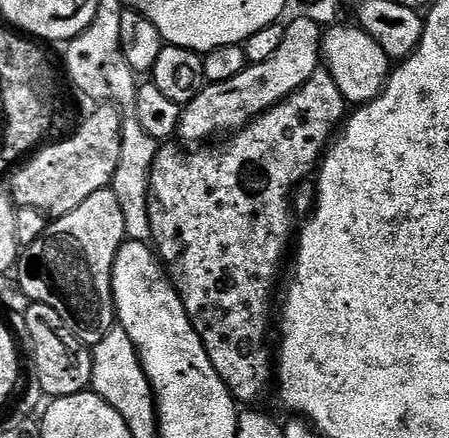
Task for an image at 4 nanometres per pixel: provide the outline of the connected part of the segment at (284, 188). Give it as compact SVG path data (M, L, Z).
M316 71L299 89L294 90L277 105L271 105L269 109L257 114L249 124L237 130L231 136L234 138L227 143L226 149L214 149L211 153L194 153L189 157L188 154L181 153L176 146L170 145L174 143L166 143L159 148L163 148L159 153L157 150L153 154L152 164L148 169L148 196L146 199L150 216L150 236L156 246L159 258L168 270L168 276L173 281L174 288L182 296L182 302L192 327L200 335L200 339L212 359L212 367L216 367L220 379L230 388L231 393L239 402L250 401L253 397L260 396L270 381L270 373L272 377L272 357L271 354L270 357L266 354L266 332L269 329L271 332L272 329L272 321L270 325L270 296L274 293L274 280L278 277L278 264L281 263L282 256L286 253L286 244L289 241L291 244L292 241L292 233L290 237L290 188L297 181L304 180L309 173L311 176L312 170L319 164L324 150L331 144L340 122L347 116L347 113L348 102L342 96L340 87L336 87L336 83L330 78L329 73Z

